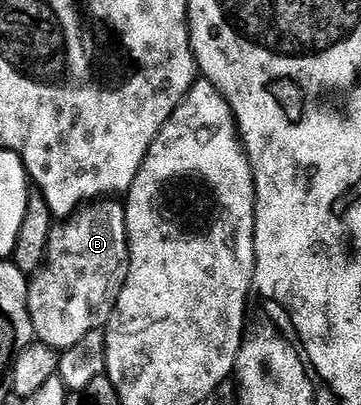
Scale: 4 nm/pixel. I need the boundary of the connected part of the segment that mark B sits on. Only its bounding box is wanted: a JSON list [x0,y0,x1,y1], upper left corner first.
[28,201,130,353]

